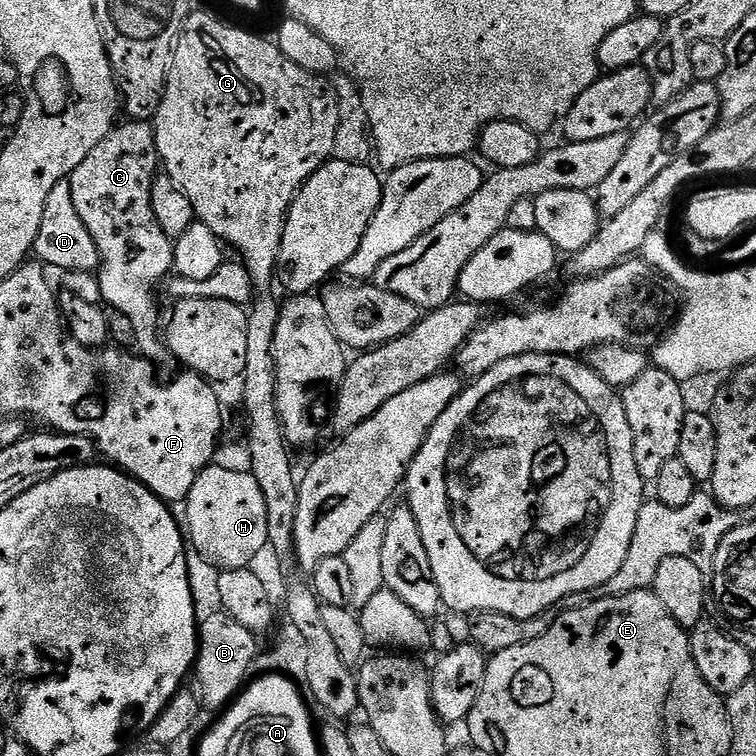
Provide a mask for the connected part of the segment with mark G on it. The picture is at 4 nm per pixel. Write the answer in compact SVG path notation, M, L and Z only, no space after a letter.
M193 11L180 32L176 42L176 49L172 52L172 66L168 69L168 81L164 83L164 97L154 117L154 129L159 163L163 171L190 198L190 206L194 206L197 221L206 226L229 249L236 248L239 259L252 279L253 289L257 293L268 292L274 288L276 263L278 262L278 246L282 246L282 230L284 220L288 217L290 206L294 198L300 193L300 187L306 183L322 165L333 159L334 134L338 134L340 121L340 105L336 93L331 87L323 84L321 77L314 72L302 70L302 66L294 66L294 62L280 53L279 48L271 39L263 40L244 28L235 28L208 12Z

